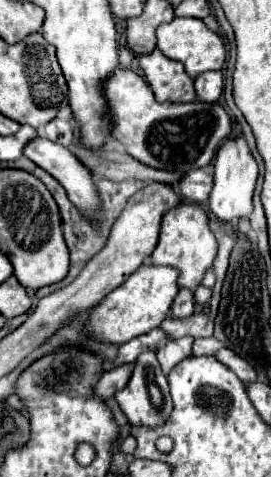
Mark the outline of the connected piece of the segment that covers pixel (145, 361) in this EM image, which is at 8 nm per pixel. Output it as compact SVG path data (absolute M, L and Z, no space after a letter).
M148 351L142 357L138 357L134 373L130 377L130 383L126 385L126 389L118 391L116 401L134 427L160 427L162 423L166 423L170 419L174 405L172 405L172 399L170 399L168 381L164 377L162 369L160 369L156 353Z

